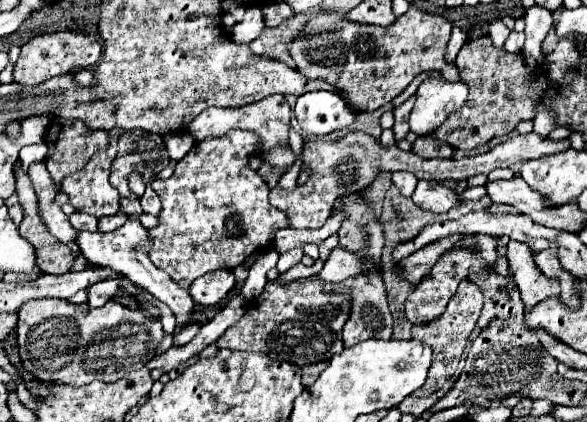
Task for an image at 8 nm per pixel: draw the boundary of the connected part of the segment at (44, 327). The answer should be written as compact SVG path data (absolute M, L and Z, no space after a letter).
M36 299L28 301L18 311L16 339L20 347L20 359L26 373L44 383L62 383L72 387L82 387L92 381L112 383L128 375L130 371L142 369L154 355L164 339L160 321L152 321L142 313L142 309L128 309L116 301L108 301L104 307L90 307L88 303L74 305L64 299Z

